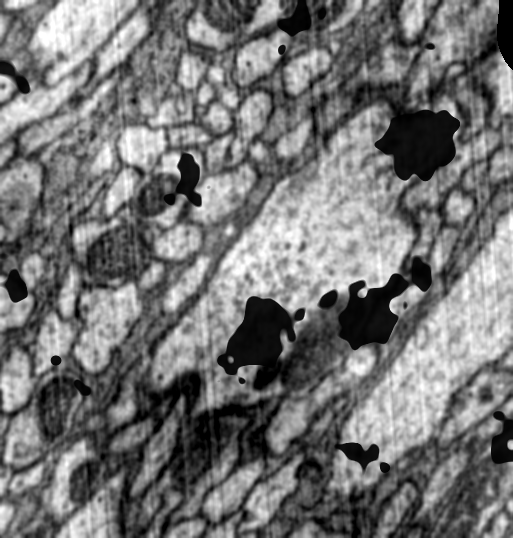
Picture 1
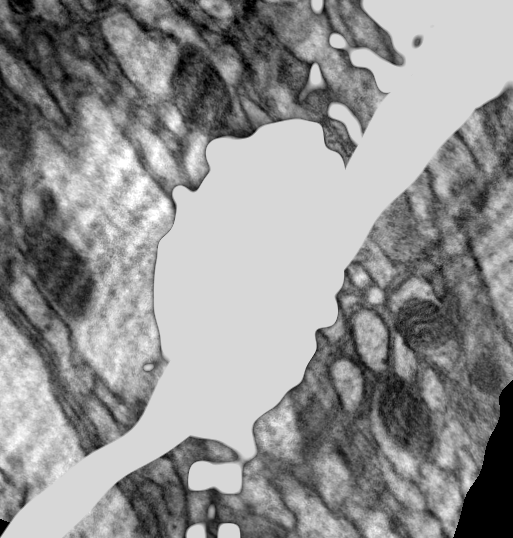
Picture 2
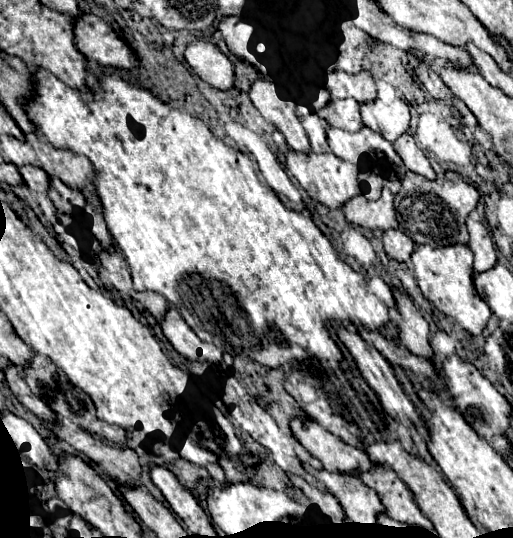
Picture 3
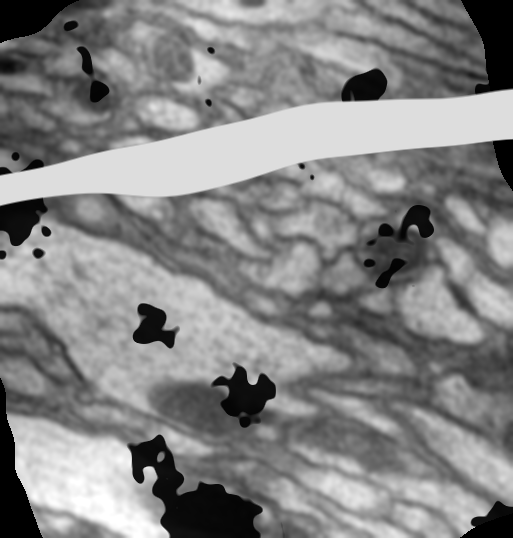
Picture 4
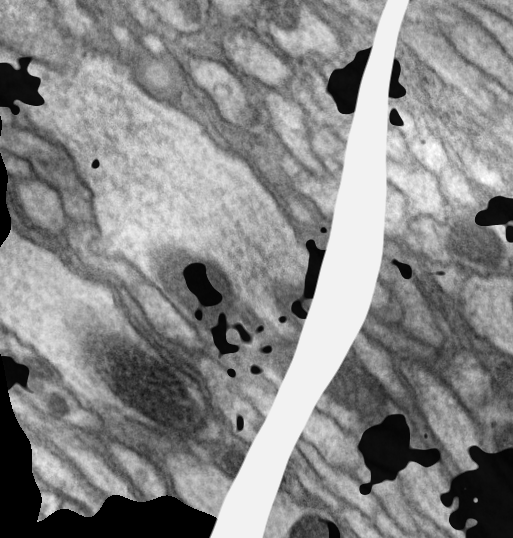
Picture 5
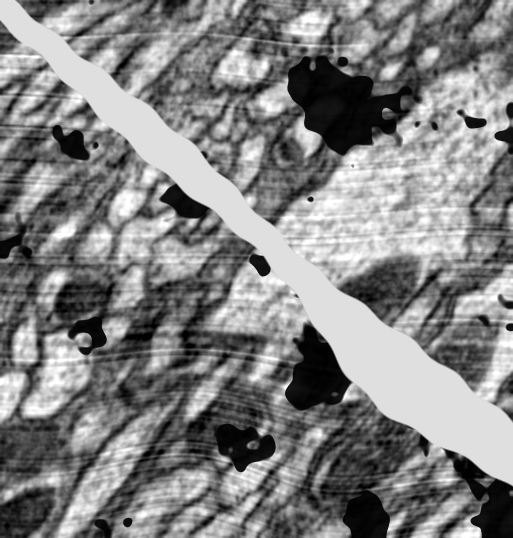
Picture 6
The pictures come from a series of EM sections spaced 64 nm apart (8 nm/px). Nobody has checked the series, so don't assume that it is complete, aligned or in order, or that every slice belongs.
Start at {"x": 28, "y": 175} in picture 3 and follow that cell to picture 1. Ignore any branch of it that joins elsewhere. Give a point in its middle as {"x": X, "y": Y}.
{"x": 474, "y": 177}

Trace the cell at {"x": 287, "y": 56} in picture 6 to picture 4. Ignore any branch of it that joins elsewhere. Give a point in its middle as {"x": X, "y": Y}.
{"x": 110, "y": 62}

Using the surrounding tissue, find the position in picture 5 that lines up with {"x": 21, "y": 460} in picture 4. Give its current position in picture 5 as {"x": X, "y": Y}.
{"x": 10, "y": 281}

